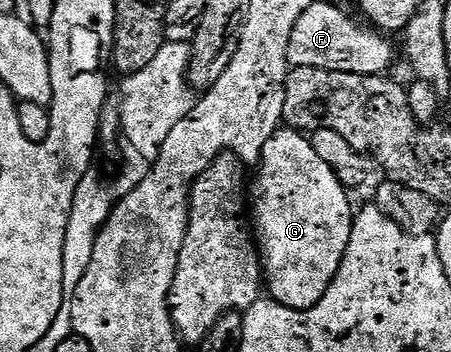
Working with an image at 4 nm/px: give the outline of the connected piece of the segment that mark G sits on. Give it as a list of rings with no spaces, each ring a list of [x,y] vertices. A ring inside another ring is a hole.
[[[281,127],[277,129],[274,135],[270,135],[270,139],[266,139],[266,147],[262,147],[262,155],[258,162],[258,170],[260,169],[260,178],[256,181],[256,197],[251,202],[250,209],[254,214],[254,236],[258,242],[260,250],[260,259],[262,268],[266,278],[266,289],[271,300],[278,302],[280,305],[285,305],[291,309],[309,309],[317,305],[326,295],[326,291],[330,287],[330,283],[336,278],[338,267],[344,258],[344,252],[349,243],[349,237],[352,234],[352,222],[354,220],[354,208],[348,202],[349,190],[340,182],[338,175],[330,167],[330,163],[325,163],[318,156],[318,151],[314,151],[311,140],[301,130],[291,127]]]

